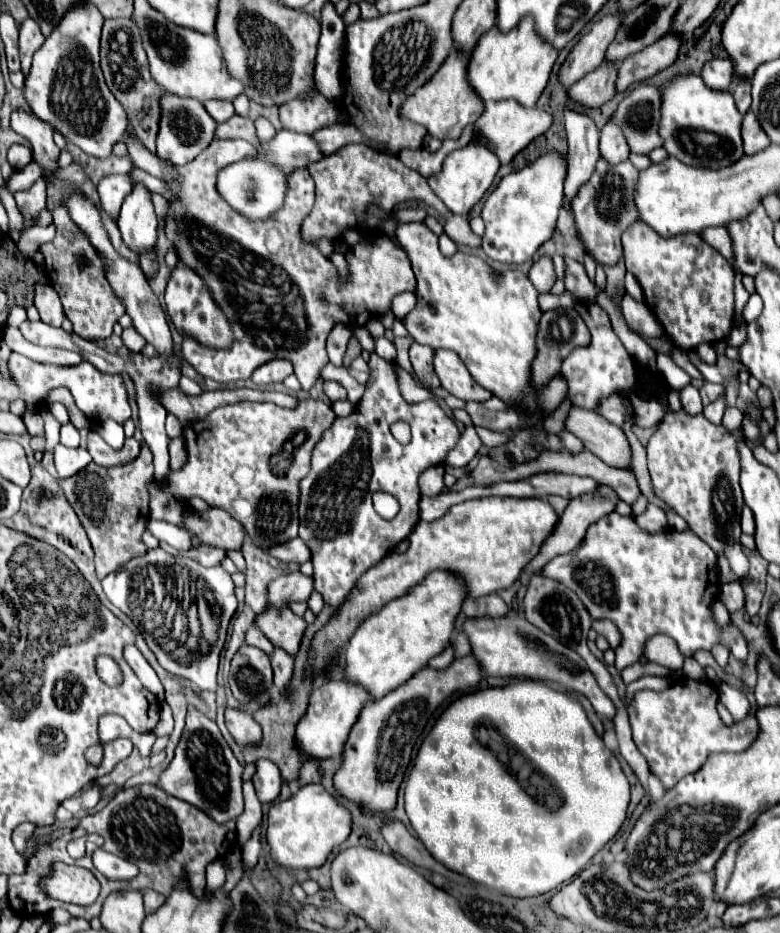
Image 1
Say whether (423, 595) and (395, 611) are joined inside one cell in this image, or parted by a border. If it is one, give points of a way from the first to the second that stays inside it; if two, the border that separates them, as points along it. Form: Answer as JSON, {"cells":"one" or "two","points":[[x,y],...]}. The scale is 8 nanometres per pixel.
{"cells":"one","points":[[407,603]]}

